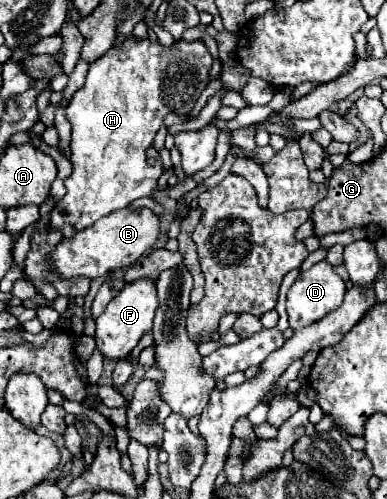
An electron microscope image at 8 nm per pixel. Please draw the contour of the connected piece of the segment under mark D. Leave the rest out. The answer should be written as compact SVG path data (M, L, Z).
M320 261L312 269L302 271L286 295L286 311L288 311L290 327L302 329L318 319L322 319L330 311L338 309L342 305L344 293L346 293L346 283L334 273L334 269L326 261Z

